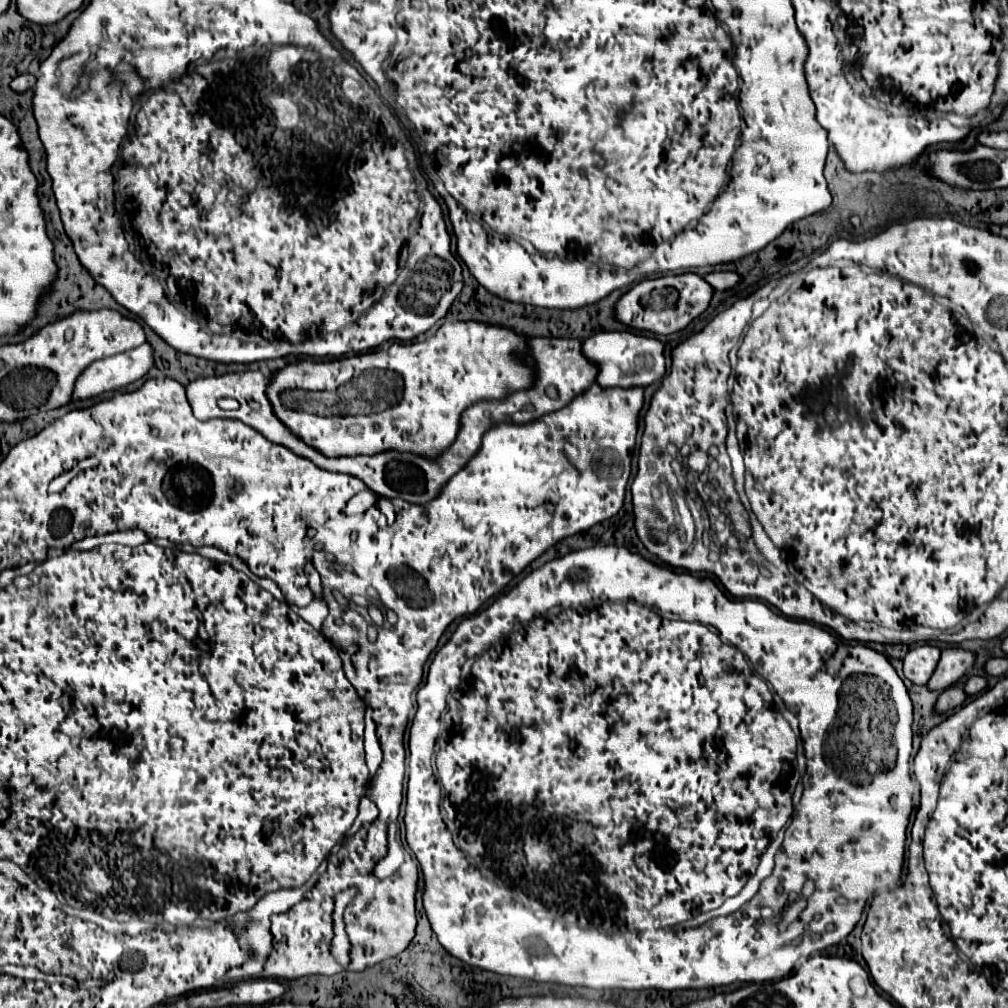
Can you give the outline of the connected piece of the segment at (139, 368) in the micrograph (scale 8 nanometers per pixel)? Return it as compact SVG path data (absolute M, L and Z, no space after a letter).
M144 343L132 351L124 351L92 363L74 387L74 399L88 399L106 391L122 389L144 377L154 367L154 349Z

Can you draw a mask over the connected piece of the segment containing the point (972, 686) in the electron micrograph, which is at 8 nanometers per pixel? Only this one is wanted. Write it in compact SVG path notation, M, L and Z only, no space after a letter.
M974 675L974 677L970 677L968 681L966 681L966 685L964 685L964 691L968 693L968 695L976 695L976 693L980 693L980 691L984 691L986 689L986 677L984 675Z

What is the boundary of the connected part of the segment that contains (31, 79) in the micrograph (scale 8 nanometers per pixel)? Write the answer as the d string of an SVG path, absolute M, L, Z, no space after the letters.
M23 74L14 78L10 84L12 90L16 92L26 91L29 87L33 87L37 81L37 78L31 74Z

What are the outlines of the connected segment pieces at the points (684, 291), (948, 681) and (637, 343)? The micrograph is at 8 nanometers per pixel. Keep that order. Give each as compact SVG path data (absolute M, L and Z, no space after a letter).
M696 273L682 275L664 275L658 279L644 279L636 283L628 293L616 303L616 317L636 329L644 329L656 335L670 335L682 331L698 315L702 315L714 295L714 287Z
M960 647L944 649L928 687L934 691L944 691L946 687L954 685L960 677L964 677L966 671L972 669L974 661L976 661L976 653L972 651L966 651Z
M602 331L588 337L582 345L584 355L598 363L598 379L602 387L646 387L666 373L664 345L656 337L644 337L630 331Z

